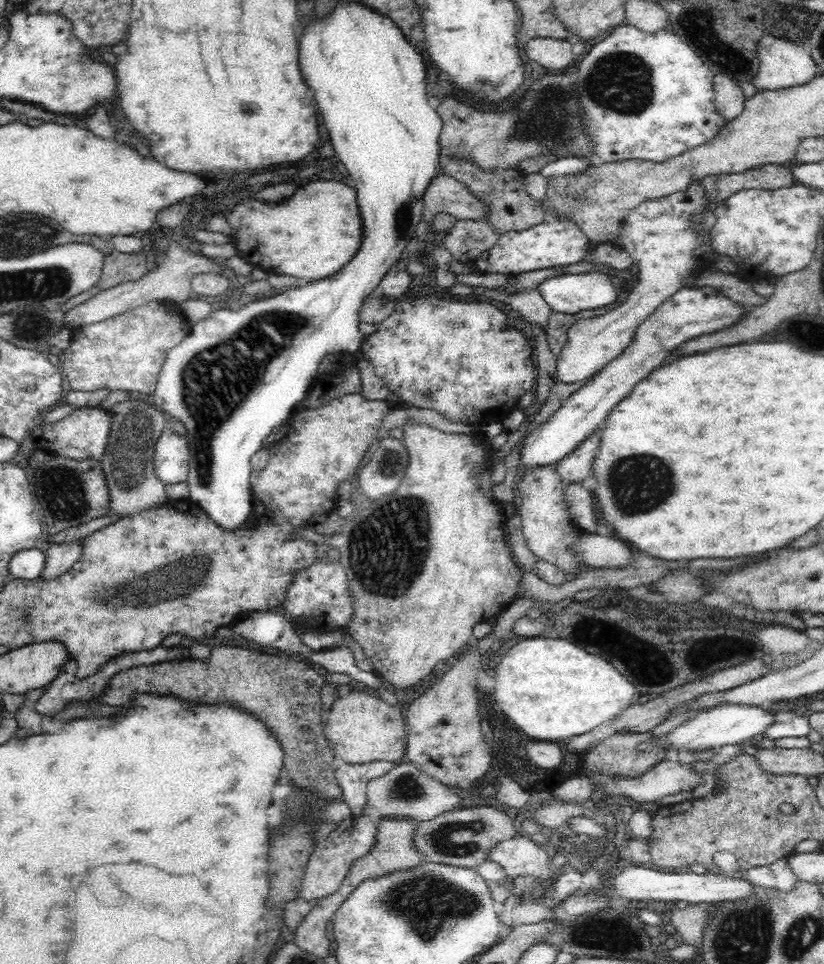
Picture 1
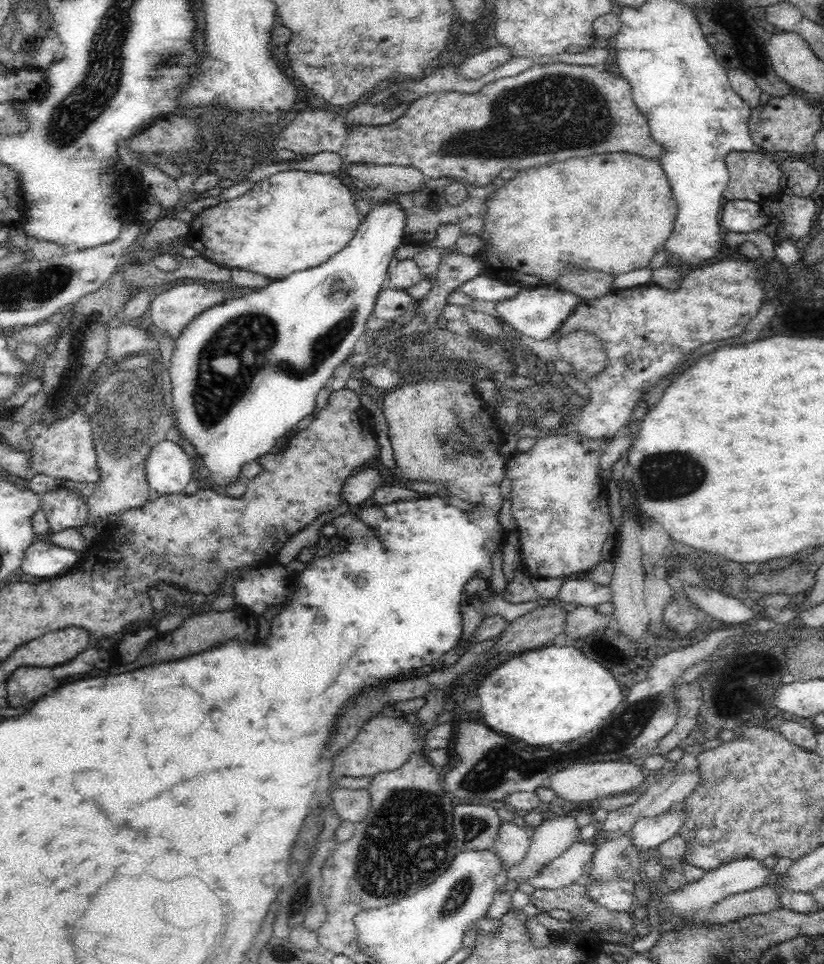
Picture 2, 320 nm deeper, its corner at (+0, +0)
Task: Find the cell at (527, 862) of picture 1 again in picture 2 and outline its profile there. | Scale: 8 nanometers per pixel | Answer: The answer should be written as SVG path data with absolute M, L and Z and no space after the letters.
M576 841L568 850L551 859L537 875L528 880L521 878L518 882L528 882L539 890L562 890L584 882L589 878L597 847L598 843L592 841Z

